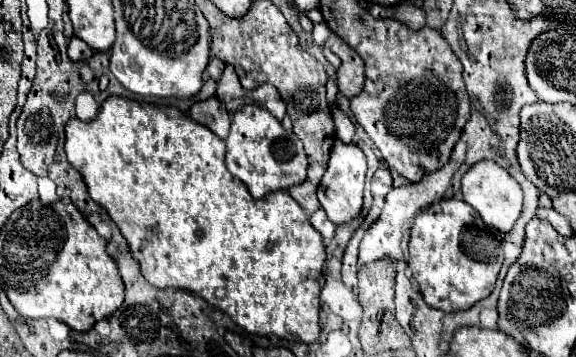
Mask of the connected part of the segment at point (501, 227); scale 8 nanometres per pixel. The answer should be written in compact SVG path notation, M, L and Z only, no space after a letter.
M493 161L475 163L461 179L461 193L463 193L463 201L475 207L475 211L481 215L485 225L497 231L511 231L523 207L521 185L503 167L497 167L497 163Z

